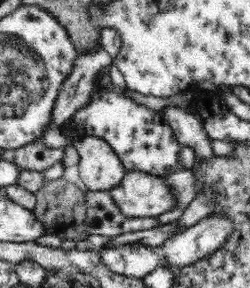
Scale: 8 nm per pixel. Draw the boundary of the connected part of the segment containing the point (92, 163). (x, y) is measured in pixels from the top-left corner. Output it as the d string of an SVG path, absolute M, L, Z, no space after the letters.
M87 135L72 143L80 155L79 176L87 192L109 192L121 184L126 175L125 168L104 139Z

